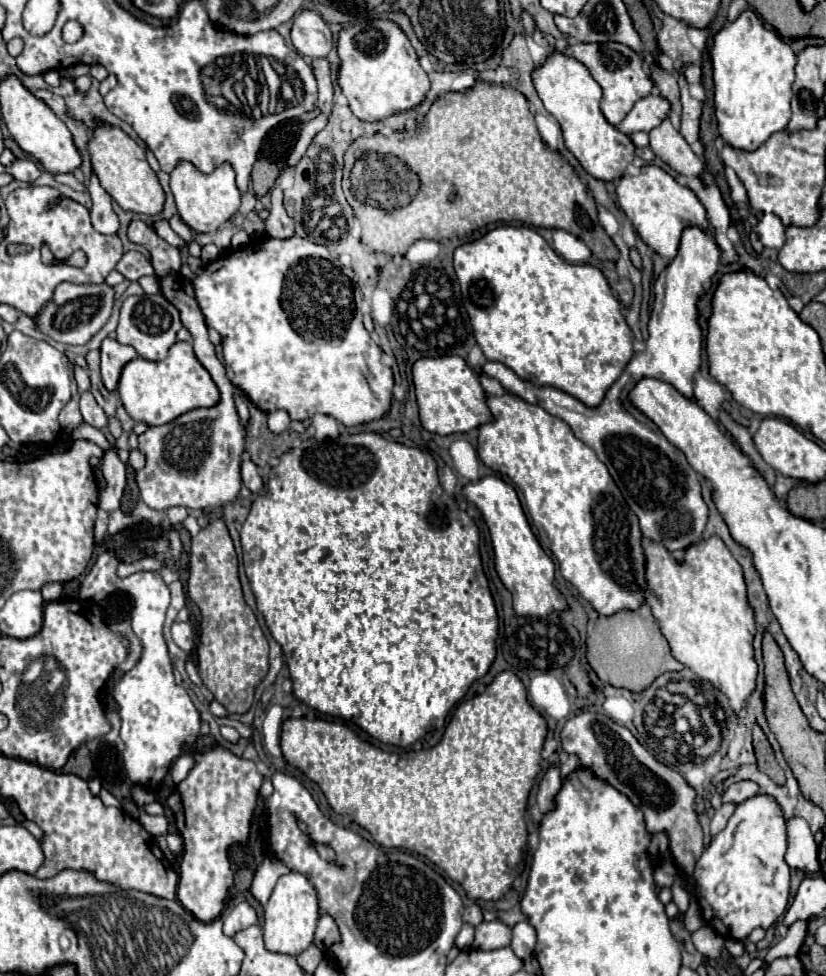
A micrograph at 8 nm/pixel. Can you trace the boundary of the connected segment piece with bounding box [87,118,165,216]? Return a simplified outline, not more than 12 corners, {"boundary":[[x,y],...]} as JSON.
{"boundary":[[93,118],[87,150],[123,208],[155,216],[163,190],[145,150]]}

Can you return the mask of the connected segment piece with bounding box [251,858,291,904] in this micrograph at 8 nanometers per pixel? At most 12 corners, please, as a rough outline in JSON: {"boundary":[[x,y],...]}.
{"boundary":[[275,858],[257,868],[253,896],[265,904],[275,882],[291,870]]}

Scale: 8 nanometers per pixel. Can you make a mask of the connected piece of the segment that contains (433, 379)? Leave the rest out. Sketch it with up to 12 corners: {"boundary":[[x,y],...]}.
{"boundary":[[459,356],[421,358],[421,426],[469,432],[491,422],[477,374]]}

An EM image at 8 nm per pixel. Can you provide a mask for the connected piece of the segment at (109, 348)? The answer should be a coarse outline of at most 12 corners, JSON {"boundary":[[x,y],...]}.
{"boundary":[[115,338],[101,344],[101,378],[115,392],[121,368],[139,354]]}

